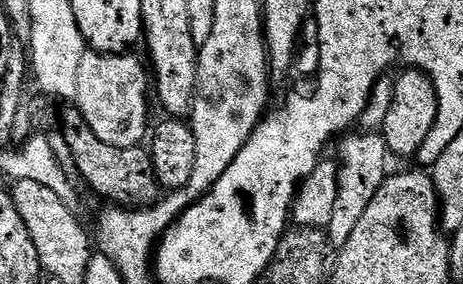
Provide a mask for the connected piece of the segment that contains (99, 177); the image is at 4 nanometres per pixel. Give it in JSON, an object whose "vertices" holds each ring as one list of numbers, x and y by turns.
{"vertices":[[69,105,65,116,61,119,61,135,69,146,69,155,77,166,85,183,97,195,110,199,110,204,130,209,151,207,162,198,163,190,156,179,155,165,152,164,150,152,144,146,116,147,107,145,107,141,99,141,95,133,91,133,91,125,83,117,76,106]]}

